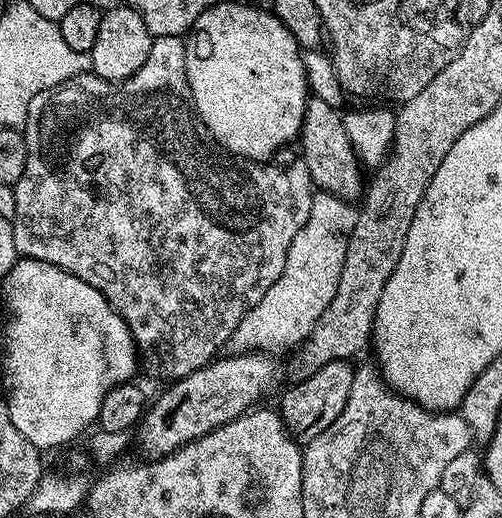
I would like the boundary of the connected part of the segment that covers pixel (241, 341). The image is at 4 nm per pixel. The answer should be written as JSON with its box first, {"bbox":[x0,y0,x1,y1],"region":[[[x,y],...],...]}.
{"bbox":[231,190,357,352],"region":[[[317,190],[313,194],[310,217],[306,217],[306,225],[298,229],[294,241],[290,241],[282,277],[266,289],[262,301],[251,307],[242,321],[238,321],[238,329],[234,329],[231,342],[237,352],[291,352],[307,340],[318,317],[326,313],[326,305],[330,305],[338,293],[348,239],[352,236],[357,214],[357,208],[349,200],[334,197],[329,191]]]}

